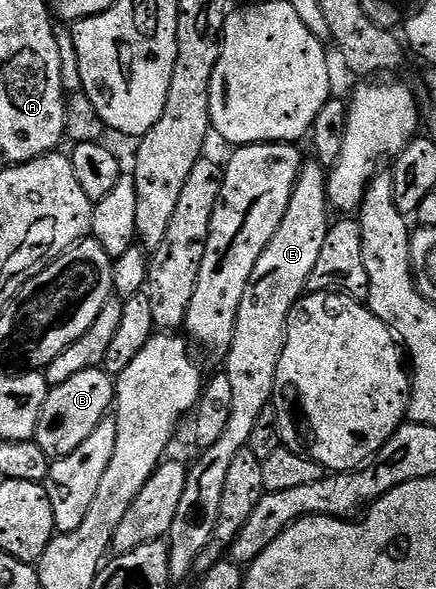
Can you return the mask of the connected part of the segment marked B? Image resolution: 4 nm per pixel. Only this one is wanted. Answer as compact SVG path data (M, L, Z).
M102 368L77 372L77 376L72 376L65 380L65 384L52 386L48 389L47 399L41 408L41 416L37 420L35 429L35 441L45 452L48 458L64 458L69 456L81 445L97 428L97 424L102 418L108 417L112 413L115 404L115 383L116 379Z

